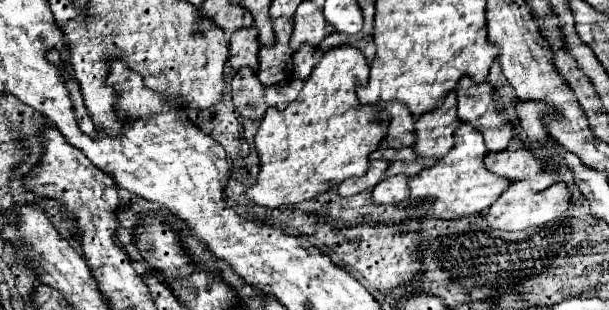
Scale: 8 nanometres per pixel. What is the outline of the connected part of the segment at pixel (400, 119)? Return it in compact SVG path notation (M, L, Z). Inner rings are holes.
M390 102L384 106L384 112L390 114L390 120L382 146L400 150L414 144L414 116L410 110L402 102Z

